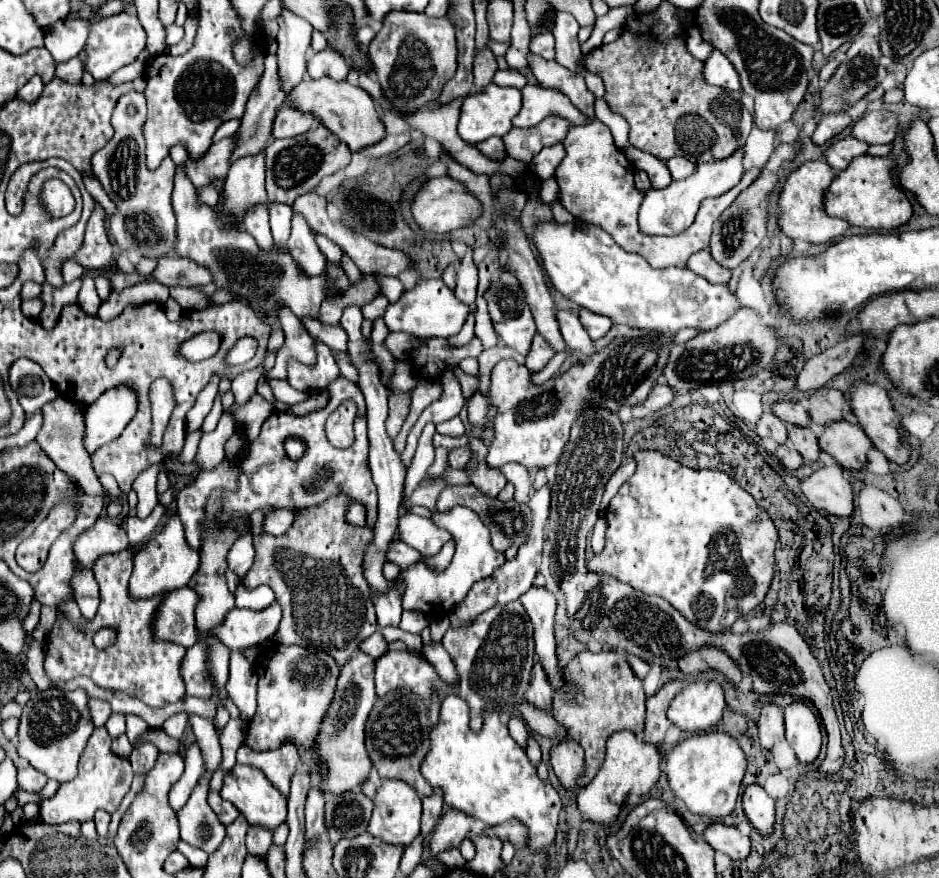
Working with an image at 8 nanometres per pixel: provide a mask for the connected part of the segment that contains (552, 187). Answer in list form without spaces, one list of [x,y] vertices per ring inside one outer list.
[[[542,184],[539,195],[545,204],[551,206],[552,203],[559,202],[558,192],[558,184]]]

